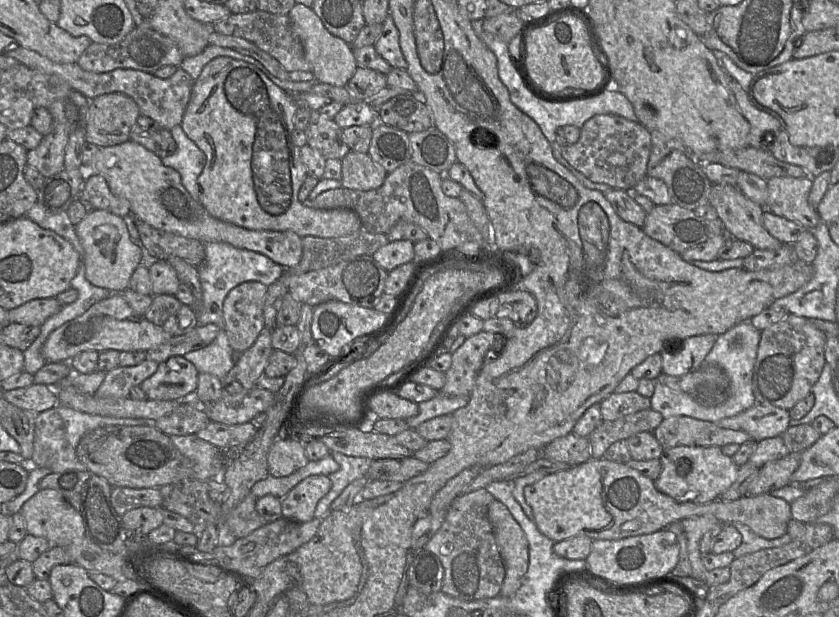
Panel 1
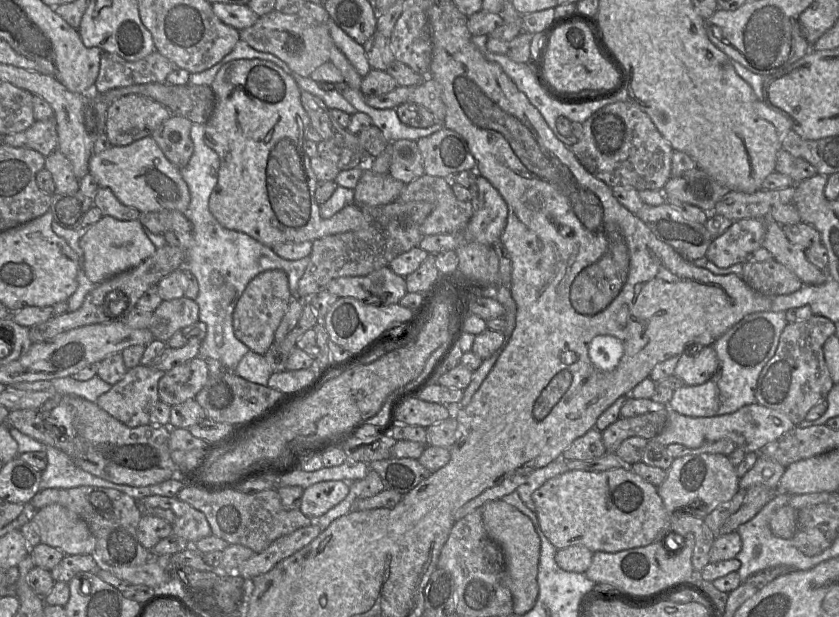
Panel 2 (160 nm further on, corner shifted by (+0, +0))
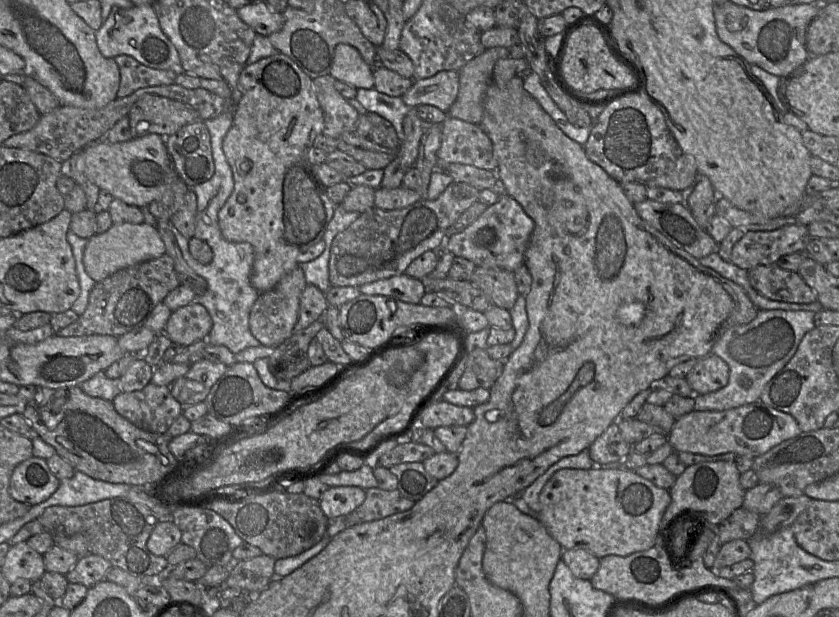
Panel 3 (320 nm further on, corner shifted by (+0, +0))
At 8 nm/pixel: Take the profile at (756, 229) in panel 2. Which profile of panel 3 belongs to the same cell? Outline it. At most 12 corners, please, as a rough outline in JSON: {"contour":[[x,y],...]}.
{"contour":[[807,225],[746,231],[730,262],[750,270],[804,252]]}

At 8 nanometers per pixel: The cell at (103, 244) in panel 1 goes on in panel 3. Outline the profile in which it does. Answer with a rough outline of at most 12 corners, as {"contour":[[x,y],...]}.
{"contour":[[113,224],[88,239],[84,266],[101,282],[166,253],[156,226]]}

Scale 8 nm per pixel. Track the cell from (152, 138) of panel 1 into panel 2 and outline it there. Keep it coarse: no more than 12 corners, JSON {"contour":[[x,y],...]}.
{"contour":[[172,115],[151,134],[178,169],[194,151],[192,124]]}

